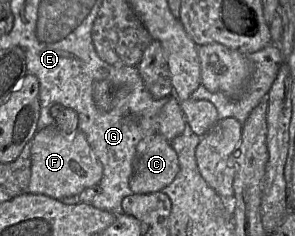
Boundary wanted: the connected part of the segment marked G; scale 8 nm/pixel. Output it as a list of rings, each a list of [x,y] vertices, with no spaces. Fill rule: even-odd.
[[[90,39],[90,45],[85,44],[87,50],[82,50],[87,66],[84,73],[74,84],[71,100],[79,100],[78,105],[70,106],[78,114],[78,128],[86,139],[103,166],[103,175],[98,186],[98,194],[91,204],[101,210],[108,211],[115,216],[122,214],[122,200],[131,195],[129,183],[134,172],[134,159],[138,143],[146,136],[157,133],[157,116],[161,108],[168,101],[167,97],[155,99],[146,89],[137,66],[115,66],[103,61],[97,54]],[[106,80],[114,84],[117,90],[116,105],[109,111],[100,110],[93,99],[93,85],[97,81]]]

